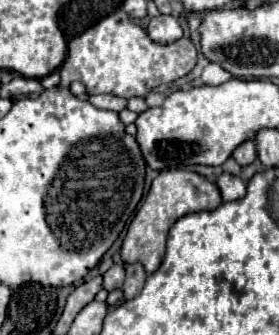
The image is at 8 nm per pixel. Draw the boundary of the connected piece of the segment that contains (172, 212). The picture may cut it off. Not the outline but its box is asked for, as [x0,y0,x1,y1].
[120,169,222,273]

